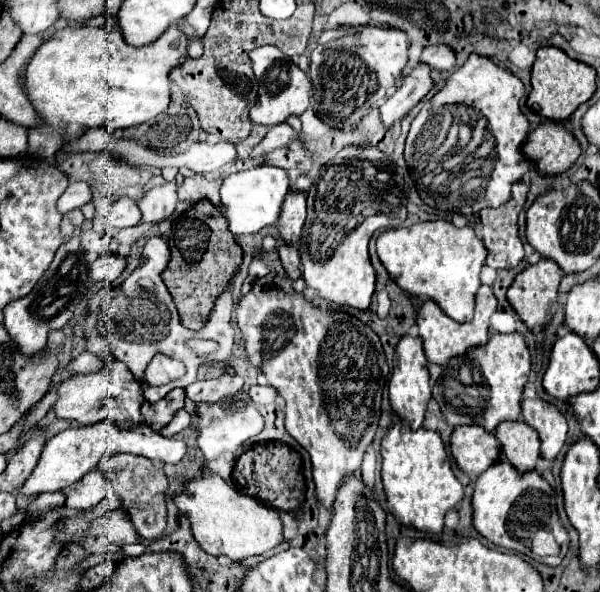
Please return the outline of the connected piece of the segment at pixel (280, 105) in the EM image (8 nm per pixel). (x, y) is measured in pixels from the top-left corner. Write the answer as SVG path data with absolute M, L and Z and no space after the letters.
M259 46L249 52L253 60L253 70L259 80L259 92L255 106L249 108L249 120L253 124L275 126L285 122L289 116L301 116L311 102L311 82L309 78L285 56L277 46Z

